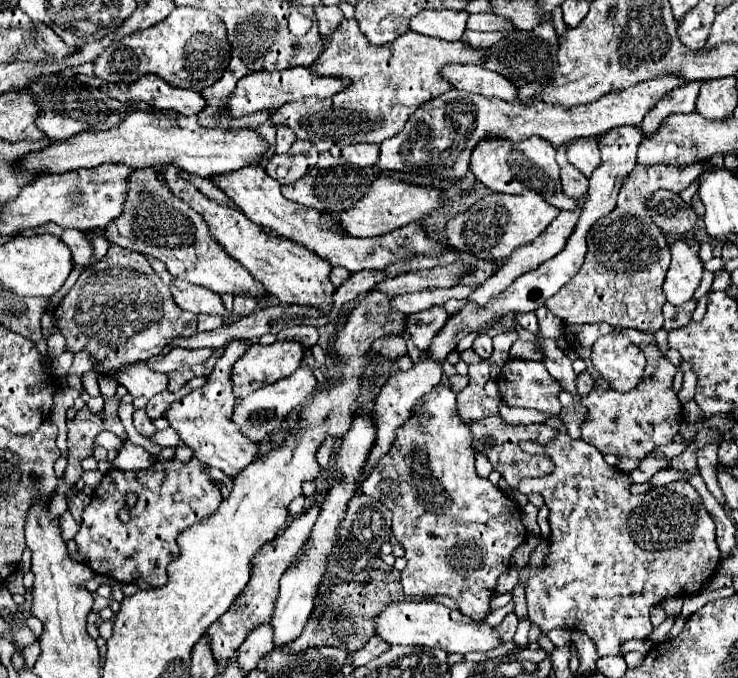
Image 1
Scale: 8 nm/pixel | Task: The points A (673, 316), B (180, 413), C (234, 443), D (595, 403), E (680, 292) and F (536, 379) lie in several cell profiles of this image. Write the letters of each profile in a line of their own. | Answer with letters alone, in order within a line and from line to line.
A
B C
D
E
F

